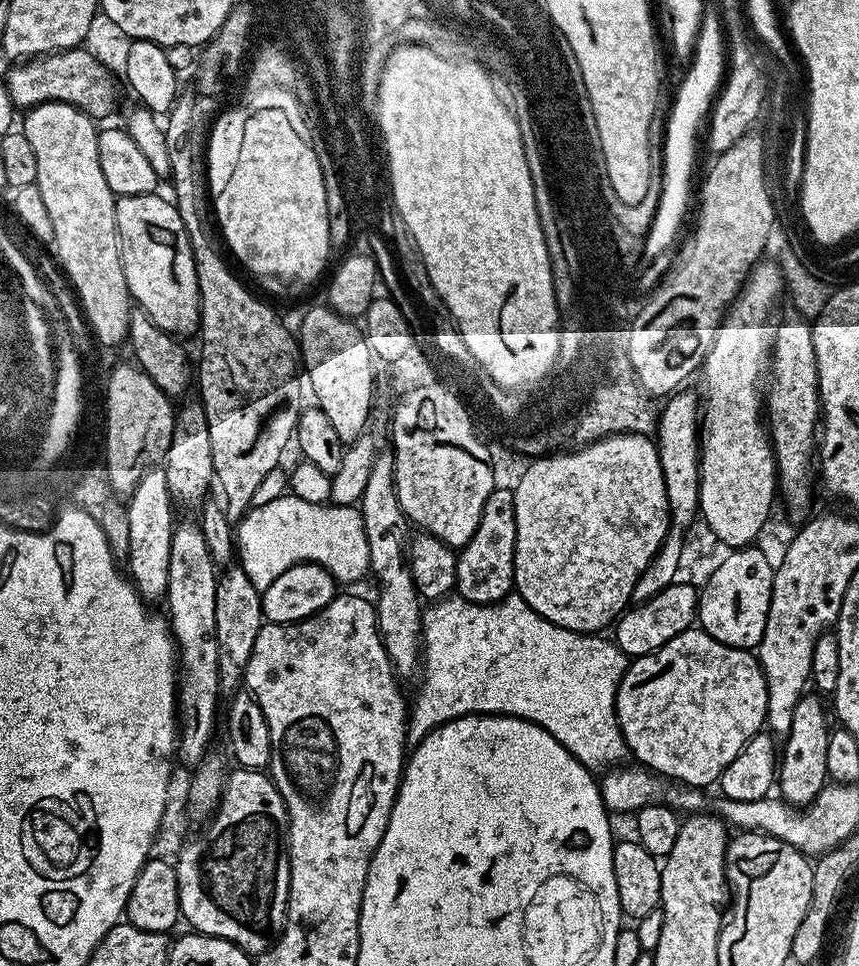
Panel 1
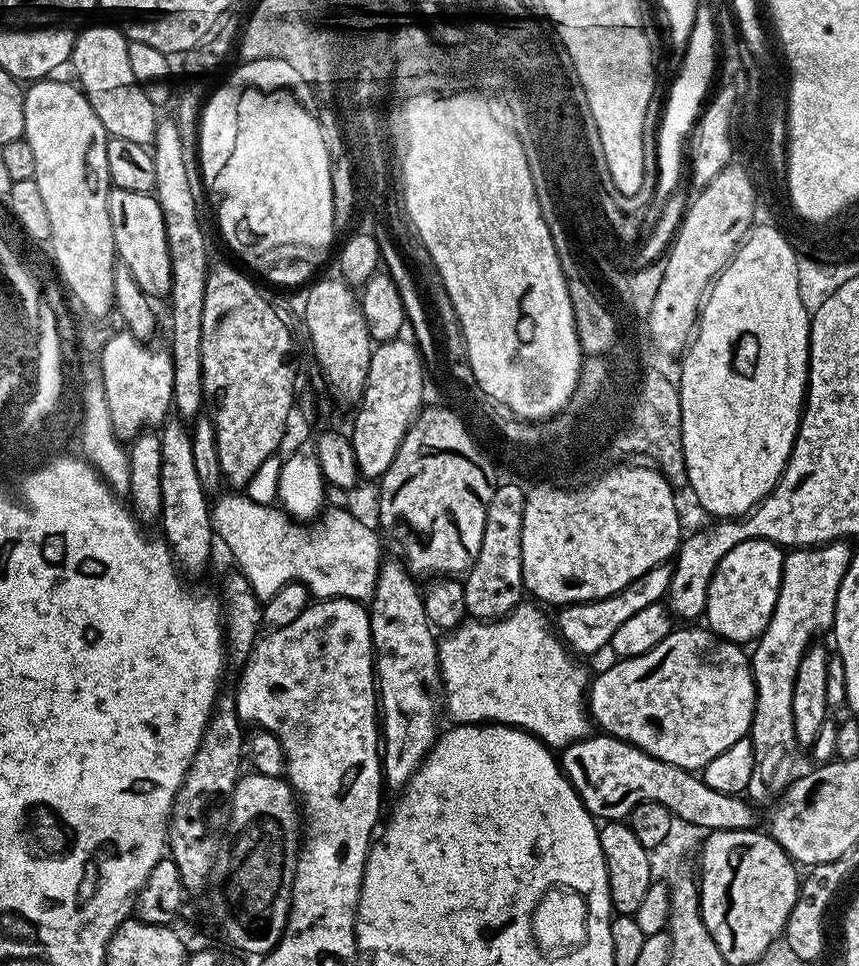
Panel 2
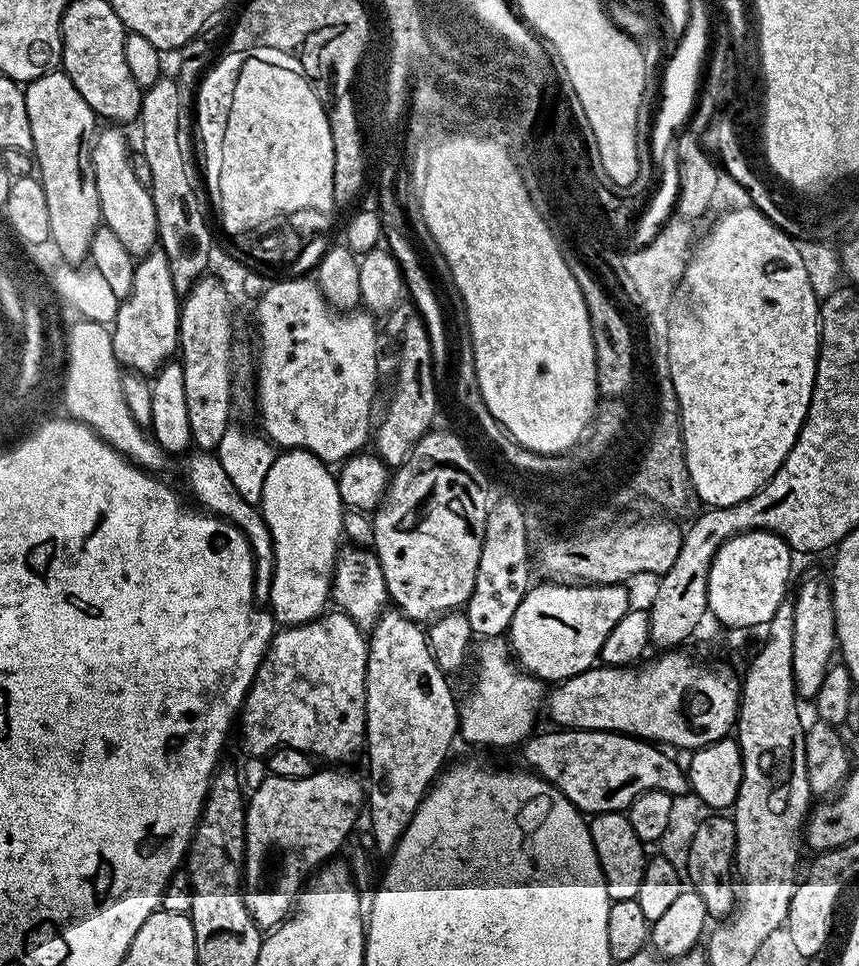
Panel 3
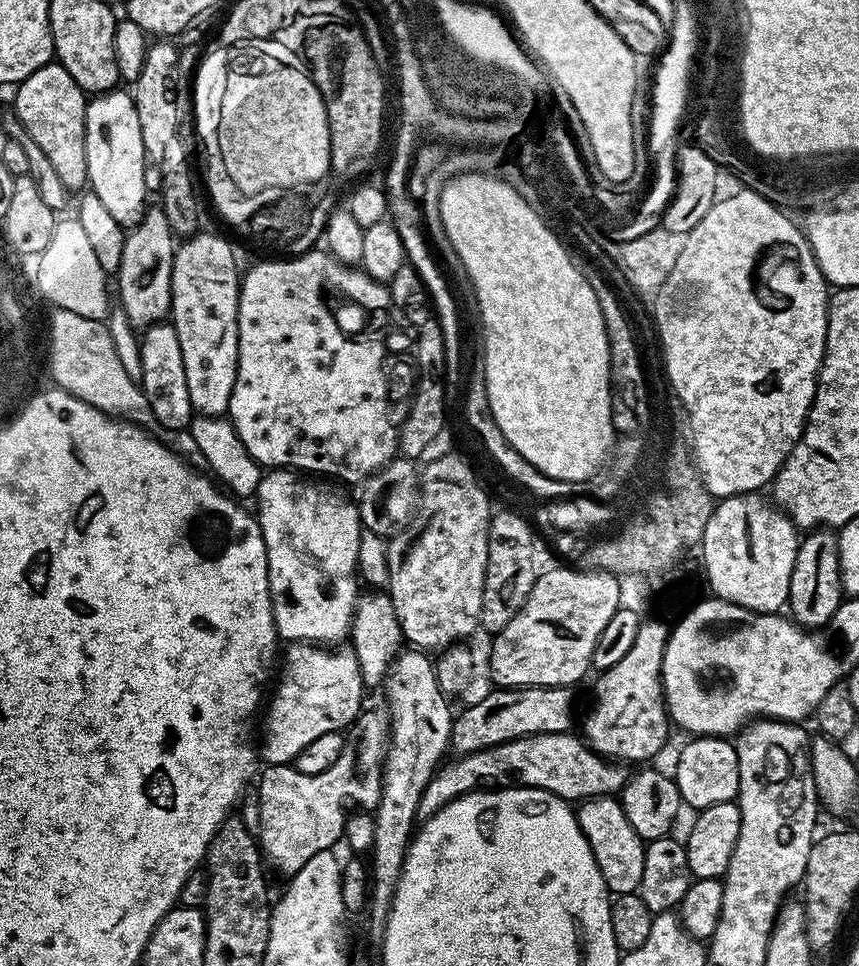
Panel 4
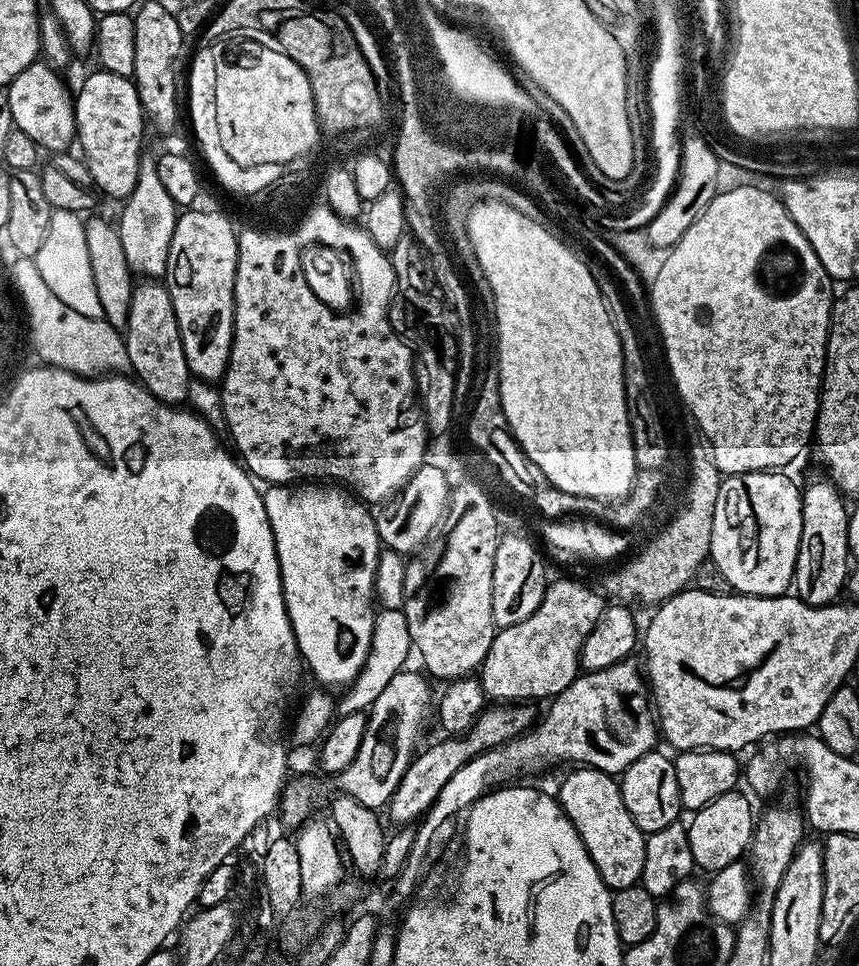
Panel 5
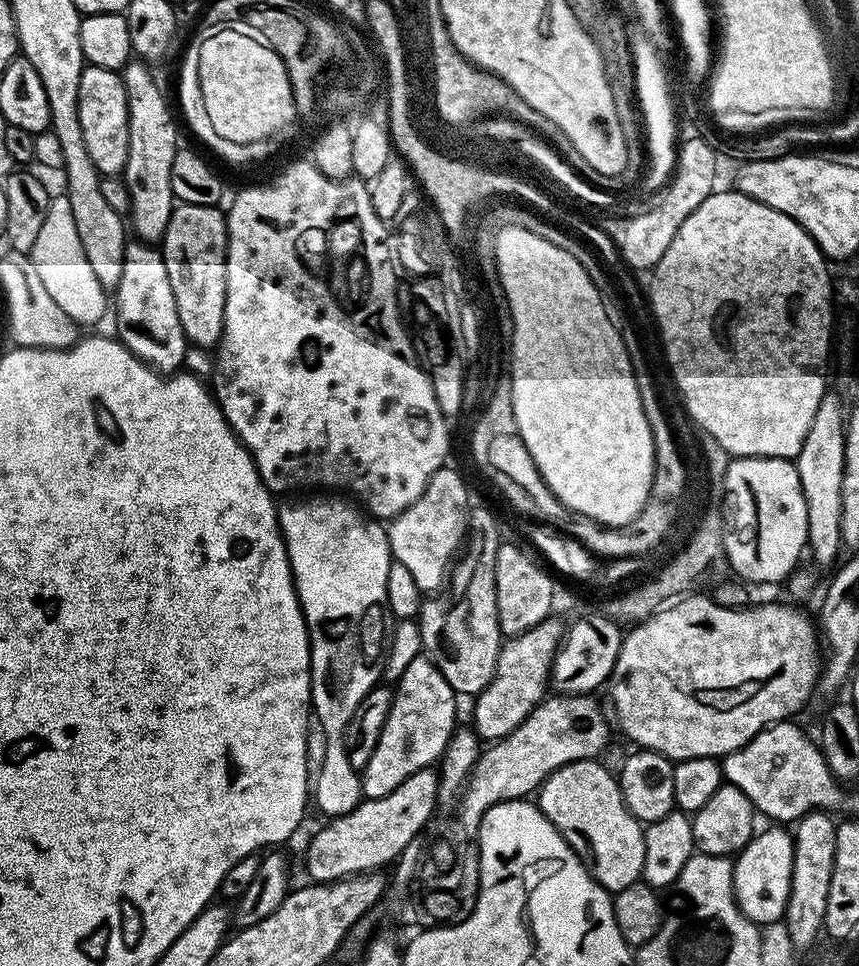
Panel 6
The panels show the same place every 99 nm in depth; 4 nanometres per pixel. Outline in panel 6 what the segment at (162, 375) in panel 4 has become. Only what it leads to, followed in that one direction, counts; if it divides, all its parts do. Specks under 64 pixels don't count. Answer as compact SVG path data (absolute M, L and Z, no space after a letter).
M129 242L124 248L122 278L114 289L118 339L155 372L176 374L181 371L190 345L184 339L182 322L178 322L178 306L170 287L170 274L166 274L166 262L152 248L155 247L148 242Z

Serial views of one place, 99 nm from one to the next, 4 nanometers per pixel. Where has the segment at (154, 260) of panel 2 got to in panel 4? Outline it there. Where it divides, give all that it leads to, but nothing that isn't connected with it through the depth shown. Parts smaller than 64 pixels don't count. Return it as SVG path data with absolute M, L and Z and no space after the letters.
M113 90L109 92L101 92L99 95L93 95L88 100L88 109L86 110L86 118L84 119L84 125L86 126L86 162L88 163L88 182L87 187L92 189L94 194L98 196L99 201L106 206L106 209L110 212L114 221L121 225L125 230L131 230L139 224L140 219L144 217L146 211L146 203L144 199L148 196L148 176L144 173L144 163L146 163L146 157L144 155L144 147L142 146L142 125L138 123L138 110L136 104L132 100L132 92L124 90L126 92L120 92L121 90Z

